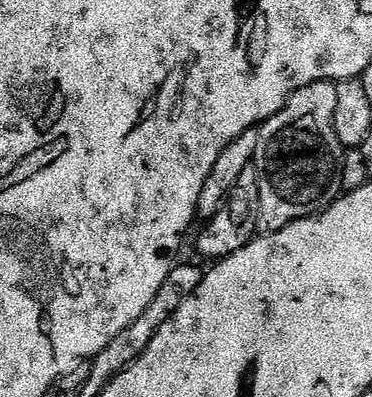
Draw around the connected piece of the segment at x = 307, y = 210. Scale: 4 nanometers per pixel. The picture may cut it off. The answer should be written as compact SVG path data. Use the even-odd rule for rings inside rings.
M316 82L299 88L285 107L261 127L255 169L259 175L257 234L268 236L295 220L319 214L342 197L346 147L335 136L336 82Z

